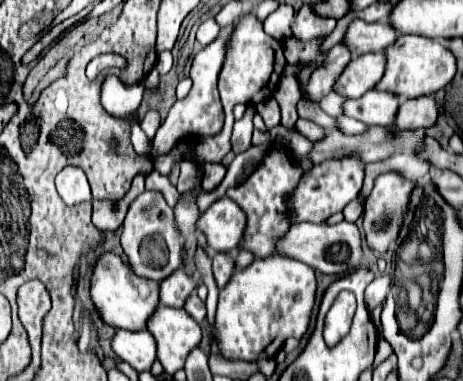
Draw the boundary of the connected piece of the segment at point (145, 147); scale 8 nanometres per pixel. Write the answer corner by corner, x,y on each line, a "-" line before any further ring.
137,122
131,128
131,140
133,140
133,148
135,148
137,154
141,154
141,156
149,156
151,154
151,140
145,136
145,132
139,128

